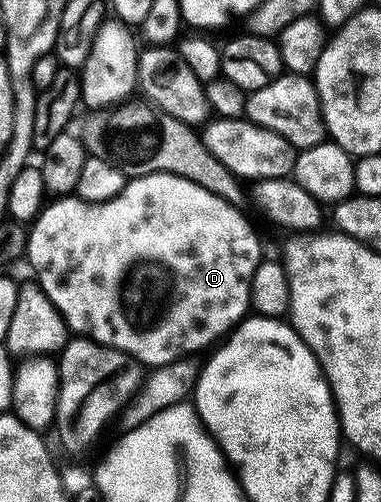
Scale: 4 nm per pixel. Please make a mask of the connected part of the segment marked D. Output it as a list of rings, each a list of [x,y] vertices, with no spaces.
[[[150,173],[144,177],[132,177],[124,184],[122,191],[108,201],[82,201],[78,195],[68,195],[51,202],[44,204],[39,210],[39,216],[30,226],[25,257],[26,260],[31,260],[37,283],[43,288],[45,295],[49,295],[72,334],[89,336],[97,343],[121,350],[144,367],[154,367],[190,358],[206,345],[214,346],[248,316],[251,309],[251,280],[253,271],[257,271],[259,266],[261,254],[259,237],[255,234],[254,227],[247,222],[246,215],[239,210],[238,204],[226,201],[213,191],[205,191],[205,187],[172,173]]]

